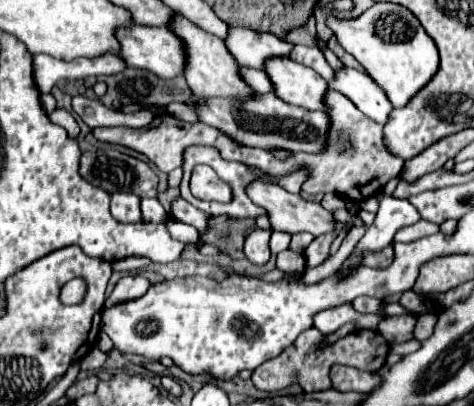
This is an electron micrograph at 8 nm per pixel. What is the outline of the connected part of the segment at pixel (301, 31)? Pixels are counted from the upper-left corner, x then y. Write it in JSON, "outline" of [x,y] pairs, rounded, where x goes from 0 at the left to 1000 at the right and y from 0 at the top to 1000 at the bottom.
{"outline":[[[652,42],[652,52],[648,52],[643,62],[610,76],[610,81],[601,86],[601,96],[605,96],[610,106],[618,106],[618,111],[635,106],[635,111],[656,111],[656,116],[665,116],[665,86],[669,86],[669,81],[665,81],[665,42]]]}

